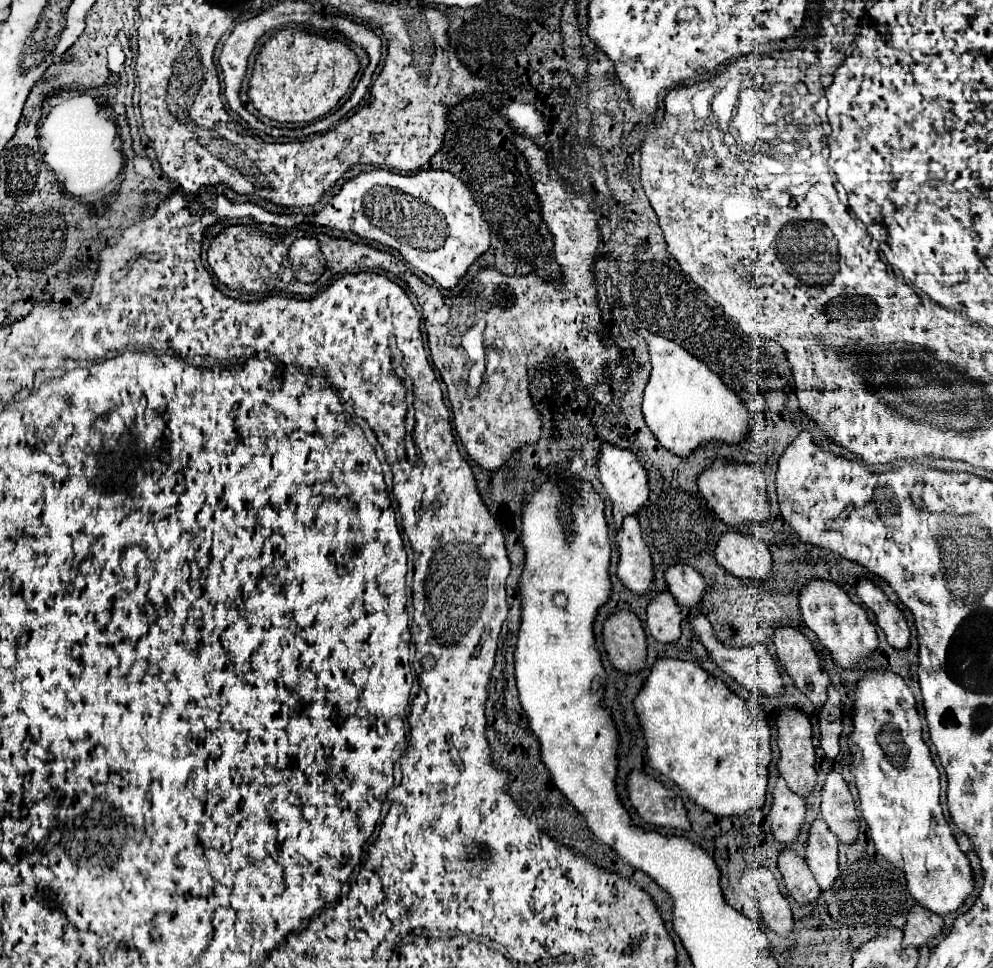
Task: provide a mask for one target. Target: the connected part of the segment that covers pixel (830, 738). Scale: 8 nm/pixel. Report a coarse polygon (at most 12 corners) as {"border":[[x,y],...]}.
{"border":[[828,687],[818,711],[820,747],[834,759],[840,751],[840,695]]}

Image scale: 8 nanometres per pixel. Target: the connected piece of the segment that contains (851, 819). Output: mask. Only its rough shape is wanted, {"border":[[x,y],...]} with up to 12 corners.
{"border":[[826,775],[822,819],[842,843],[854,843],[860,813],[844,777]]}

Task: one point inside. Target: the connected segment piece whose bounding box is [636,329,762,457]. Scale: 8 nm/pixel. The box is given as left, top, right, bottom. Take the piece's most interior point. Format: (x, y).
(685, 404)

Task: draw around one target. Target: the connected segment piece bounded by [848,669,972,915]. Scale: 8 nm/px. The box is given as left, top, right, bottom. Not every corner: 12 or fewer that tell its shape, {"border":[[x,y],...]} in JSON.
{"border":[[856,681],[848,747],[876,851],[944,915],[972,869],[940,807],[916,699]]}

